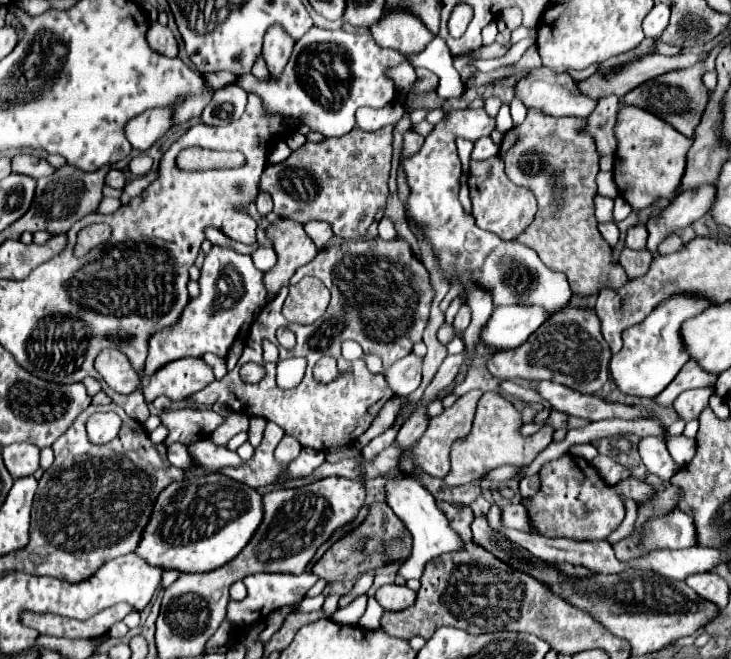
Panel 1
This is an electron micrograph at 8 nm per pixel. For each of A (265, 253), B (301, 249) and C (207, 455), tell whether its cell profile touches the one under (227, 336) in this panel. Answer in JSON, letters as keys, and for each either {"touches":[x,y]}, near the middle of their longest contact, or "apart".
{"A":{"touches":[255,265]},"B":{"touches":[264,284]},"C":"apart"}

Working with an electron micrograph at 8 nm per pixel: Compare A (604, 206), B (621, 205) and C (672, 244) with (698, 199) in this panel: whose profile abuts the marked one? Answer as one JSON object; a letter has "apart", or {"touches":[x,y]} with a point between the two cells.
{"A":"apart","B":"apart","C":{"touches":[663,239]}}

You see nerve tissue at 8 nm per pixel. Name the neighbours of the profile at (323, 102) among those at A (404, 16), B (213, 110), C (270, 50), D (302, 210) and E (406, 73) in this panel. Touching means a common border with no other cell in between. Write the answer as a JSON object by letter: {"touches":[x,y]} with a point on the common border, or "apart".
{"A":{"touches":[385,48]},"B":{"touches":[242,87]},"C":{"touches":[285,63]},"D":{"touches":[342,134]},"E":{"touches":[389,77]}}

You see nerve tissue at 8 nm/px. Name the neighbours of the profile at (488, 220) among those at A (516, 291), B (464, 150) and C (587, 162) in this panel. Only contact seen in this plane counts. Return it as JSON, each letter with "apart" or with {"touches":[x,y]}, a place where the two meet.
{"A":{"touches":[489,231]},"B":{"touches":[469,168]},"C":{"touches":[520,186]}}

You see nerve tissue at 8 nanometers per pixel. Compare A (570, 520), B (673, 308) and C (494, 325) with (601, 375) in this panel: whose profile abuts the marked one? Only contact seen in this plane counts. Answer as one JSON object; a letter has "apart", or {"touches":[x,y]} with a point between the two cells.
{"A":"apart","B":{"touches":[608,365]},"C":{"touches":[529,335]}}

